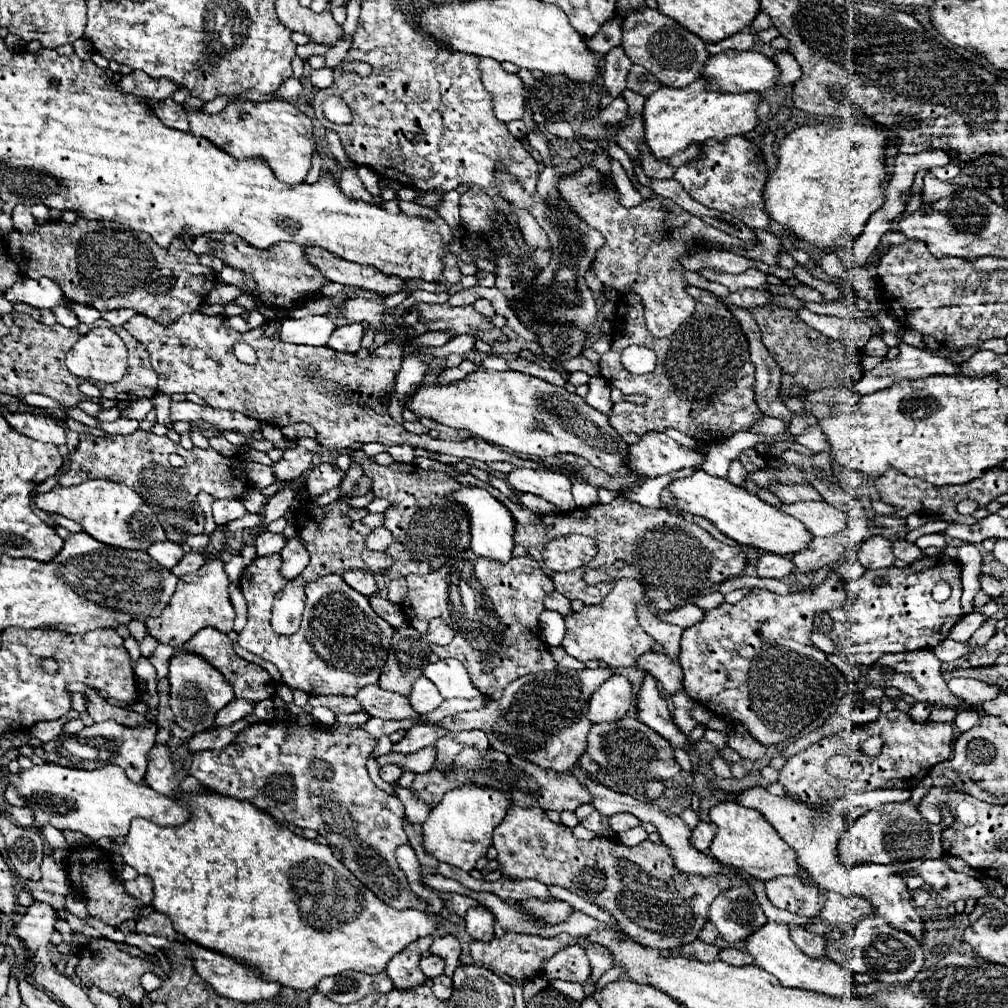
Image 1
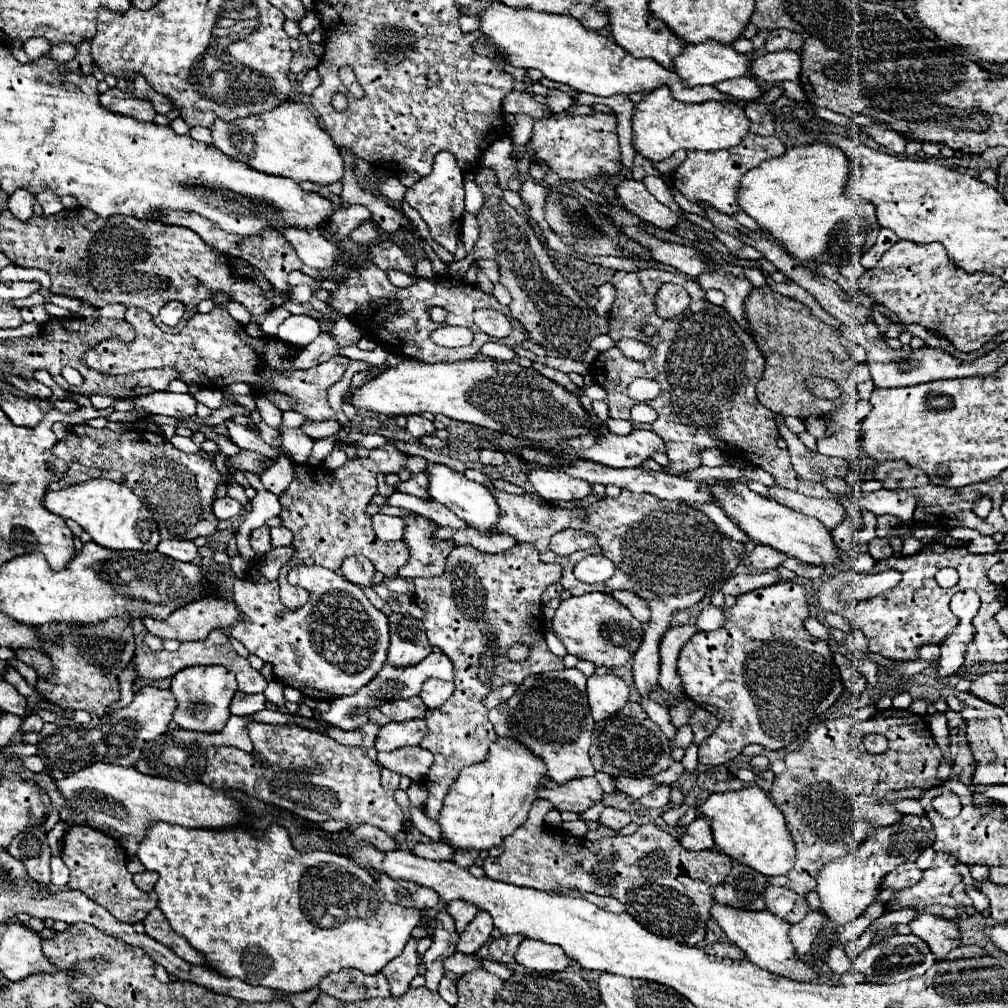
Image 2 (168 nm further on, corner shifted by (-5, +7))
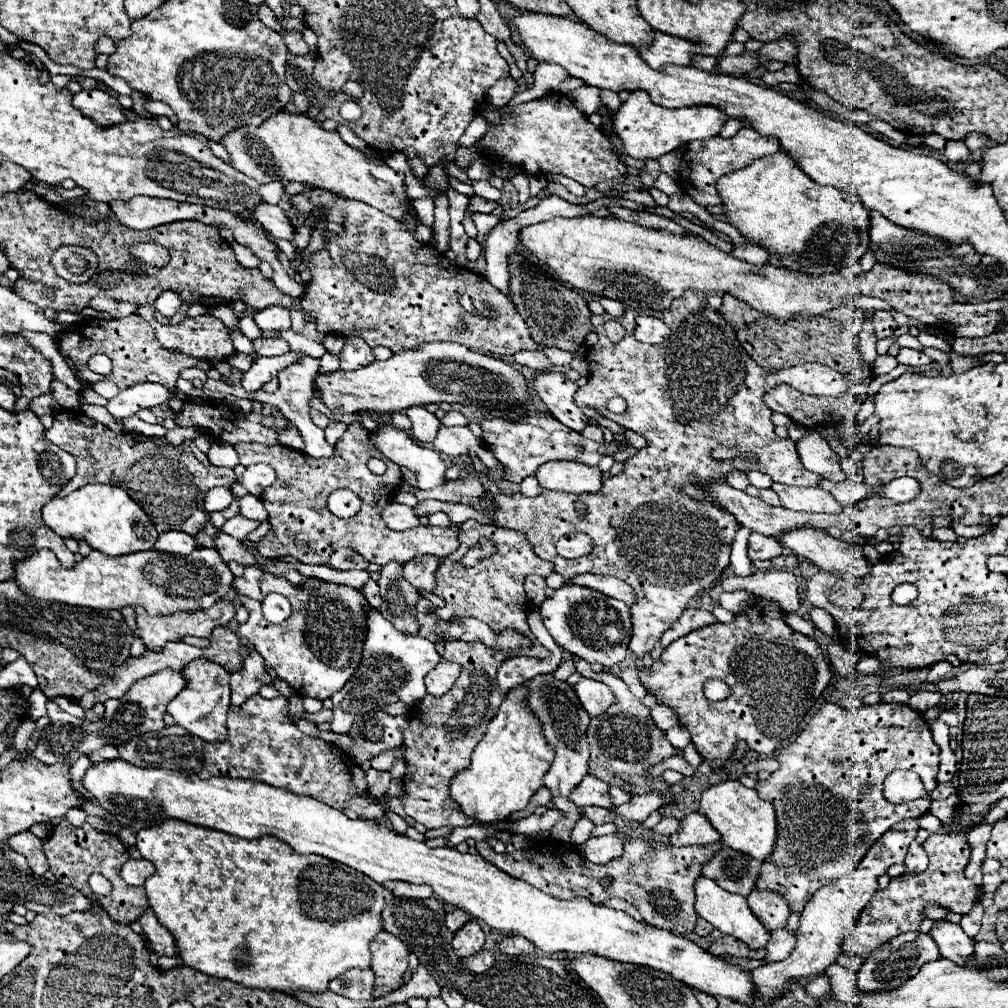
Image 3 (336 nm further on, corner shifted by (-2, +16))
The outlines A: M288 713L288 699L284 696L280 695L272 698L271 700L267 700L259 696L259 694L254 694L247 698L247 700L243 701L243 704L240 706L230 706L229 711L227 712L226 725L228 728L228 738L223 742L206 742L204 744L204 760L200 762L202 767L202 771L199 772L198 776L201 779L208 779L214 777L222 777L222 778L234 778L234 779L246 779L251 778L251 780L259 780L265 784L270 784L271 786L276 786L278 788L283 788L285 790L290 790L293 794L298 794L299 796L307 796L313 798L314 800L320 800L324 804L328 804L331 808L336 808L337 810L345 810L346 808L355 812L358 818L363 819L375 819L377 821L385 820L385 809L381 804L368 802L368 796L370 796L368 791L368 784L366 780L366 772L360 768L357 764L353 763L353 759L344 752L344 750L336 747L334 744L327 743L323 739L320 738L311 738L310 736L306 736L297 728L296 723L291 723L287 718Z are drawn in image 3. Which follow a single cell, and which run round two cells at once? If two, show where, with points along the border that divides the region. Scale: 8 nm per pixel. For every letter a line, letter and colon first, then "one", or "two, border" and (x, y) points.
A: one

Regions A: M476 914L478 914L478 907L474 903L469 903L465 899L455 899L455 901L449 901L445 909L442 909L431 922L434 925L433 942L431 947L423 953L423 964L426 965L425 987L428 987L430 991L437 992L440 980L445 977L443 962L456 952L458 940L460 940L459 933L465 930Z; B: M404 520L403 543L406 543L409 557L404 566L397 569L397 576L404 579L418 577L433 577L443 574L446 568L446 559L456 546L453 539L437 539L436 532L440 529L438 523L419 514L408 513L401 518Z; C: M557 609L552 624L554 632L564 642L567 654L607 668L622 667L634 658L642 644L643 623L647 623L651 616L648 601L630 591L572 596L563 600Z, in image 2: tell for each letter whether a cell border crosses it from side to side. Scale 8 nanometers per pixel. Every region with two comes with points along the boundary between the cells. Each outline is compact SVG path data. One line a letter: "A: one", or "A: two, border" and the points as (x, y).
A: two, border (445, 907), (452, 917), (455, 930), (458, 933)
B: one
C: two, border (611, 596), (619, 600), (642, 623)

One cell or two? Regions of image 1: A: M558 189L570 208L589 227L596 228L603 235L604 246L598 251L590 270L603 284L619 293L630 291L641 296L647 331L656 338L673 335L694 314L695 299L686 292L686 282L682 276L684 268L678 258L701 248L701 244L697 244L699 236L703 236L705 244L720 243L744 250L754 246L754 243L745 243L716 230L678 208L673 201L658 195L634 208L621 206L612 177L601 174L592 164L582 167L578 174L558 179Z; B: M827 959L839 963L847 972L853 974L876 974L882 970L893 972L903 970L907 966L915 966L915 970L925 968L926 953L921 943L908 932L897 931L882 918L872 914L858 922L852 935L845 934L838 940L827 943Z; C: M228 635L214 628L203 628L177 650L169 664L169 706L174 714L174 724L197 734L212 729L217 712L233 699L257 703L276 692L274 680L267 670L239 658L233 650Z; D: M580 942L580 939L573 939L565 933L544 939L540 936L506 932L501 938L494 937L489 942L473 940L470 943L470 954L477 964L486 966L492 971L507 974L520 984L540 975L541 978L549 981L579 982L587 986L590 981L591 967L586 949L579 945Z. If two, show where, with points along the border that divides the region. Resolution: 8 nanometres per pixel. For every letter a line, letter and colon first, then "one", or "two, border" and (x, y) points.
A: one
B: one
C: two, border (179, 650), (190, 651), (208, 661), (230, 684), (235, 698)
D: two, border (578, 944), (567, 945), (551, 955), (541, 965), (540, 974)

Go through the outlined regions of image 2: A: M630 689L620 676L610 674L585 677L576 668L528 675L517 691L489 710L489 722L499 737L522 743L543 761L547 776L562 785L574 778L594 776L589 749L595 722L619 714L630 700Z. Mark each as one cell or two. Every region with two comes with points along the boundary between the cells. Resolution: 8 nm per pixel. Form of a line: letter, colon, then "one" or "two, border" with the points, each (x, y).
A: two, border (587, 679), (587, 703), (594, 722)

